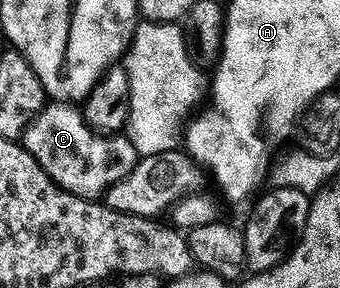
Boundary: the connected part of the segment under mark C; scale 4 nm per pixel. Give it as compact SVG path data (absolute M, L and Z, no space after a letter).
M47 103L46 109L34 120L29 131L26 132L24 147L32 154L32 158L36 158L36 162L40 162L40 166L46 171L48 178L57 182L65 192L71 192L73 196L95 202L101 201L110 189L128 179L136 170L140 159L136 146L132 146L130 139L101 138L99 133L86 123L85 115L71 103Z

